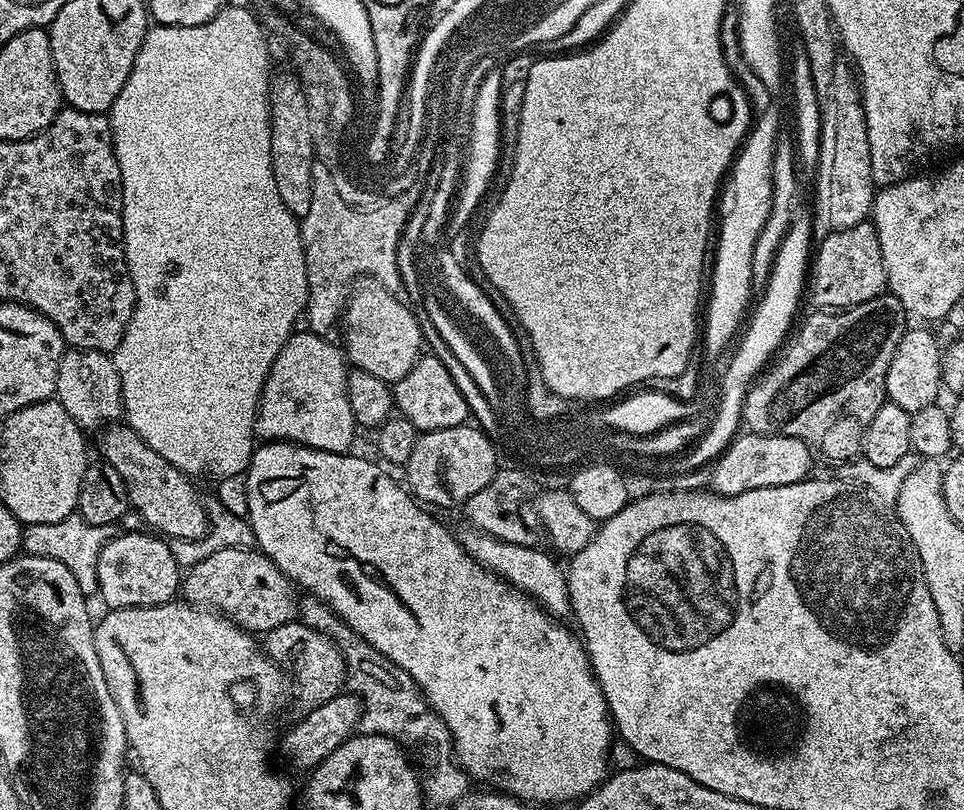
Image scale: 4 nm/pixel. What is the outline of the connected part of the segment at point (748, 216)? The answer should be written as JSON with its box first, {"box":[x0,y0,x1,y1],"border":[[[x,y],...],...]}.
{"box":[710,10,778,324],"border":[[[726,10],[722,14],[720,45],[722,46],[726,66],[731,70],[732,77],[740,84],[740,89],[747,94],[748,103],[753,113],[755,113],[754,119],[750,124],[750,131],[744,137],[740,151],[736,153],[736,158],[732,161],[731,169],[723,181],[722,191],[718,196],[718,232],[720,228],[720,241],[717,244],[715,241],[716,265],[713,268],[711,265],[710,268],[710,280],[712,276],[712,301],[710,301],[710,307],[716,311],[716,316],[720,316],[720,320],[716,320],[716,324],[728,324],[728,316],[736,316],[736,312],[746,312],[749,307],[748,295],[751,294],[752,287],[754,287],[752,279],[754,246],[758,242],[758,238],[772,213],[772,167],[774,166],[774,154],[776,153],[773,136],[778,126],[778,118],[766,117],[764,114],[769,109],[769,91],[766,90],[766,82],[762,82],[762,78],[758,78],[758,74],[754,74],[753,70],[750,70],[750,65],[744,57],[744,51],[739,45],[739,14],[736,10]]]}

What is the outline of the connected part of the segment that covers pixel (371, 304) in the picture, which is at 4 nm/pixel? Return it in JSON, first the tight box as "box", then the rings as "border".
{"box":[342,276,422,386],"border":[[[361,276],[351,285],[342,312],[342,325],[348,331],[346,359],[349,365],[366,370],[366,374],[374,374],[374,378],[382,378],[389,386],[406,378],[422,355],[416,313],[402,300],[399,295],[386,290],[382,282],[371,276]]]}

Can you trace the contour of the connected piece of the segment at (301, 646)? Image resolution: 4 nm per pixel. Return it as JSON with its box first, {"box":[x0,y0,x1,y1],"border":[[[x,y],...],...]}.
{"box":[262,619,345,713],"border":[[[299,619],[274,626],[274,630],[263,633],[262,647],[274,663],[290,673],[294,696],[296,692],[296,704],[301,708],[301,713],[322,706],[345,691],[344,659],[338,646],[326,634],[306,626]]]}

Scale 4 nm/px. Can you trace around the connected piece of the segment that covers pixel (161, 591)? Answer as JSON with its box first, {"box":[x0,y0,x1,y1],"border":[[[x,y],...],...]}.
{"box":[96,532,182,609],"border":[[[144,532],[113,535],[100,551],[96,587],[98,596],[108,603],[109,609],[145,608],[168,604],[177,599],[181,591],[182,568],[176,555],[172,553],[169,541],[159,535]]]}

